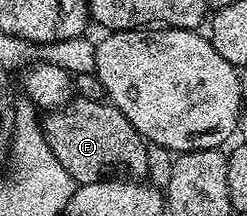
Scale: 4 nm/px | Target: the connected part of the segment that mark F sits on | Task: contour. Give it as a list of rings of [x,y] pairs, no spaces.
[[[75,98],[62,108],[47,111],[41,117],[41,121],[42,133],[52,150],[52,154],[56,154],[60,166],[64,166],[64,170],[68,170],[68,174],[72,174],[75,185],[79,186],[125,176],[142,178],[147,175],[147,141],[142,139],[140,133],[132,126],[132,122],[128,122],[124,113],[119,108],[114,107],[113,104],[101,100]]]

